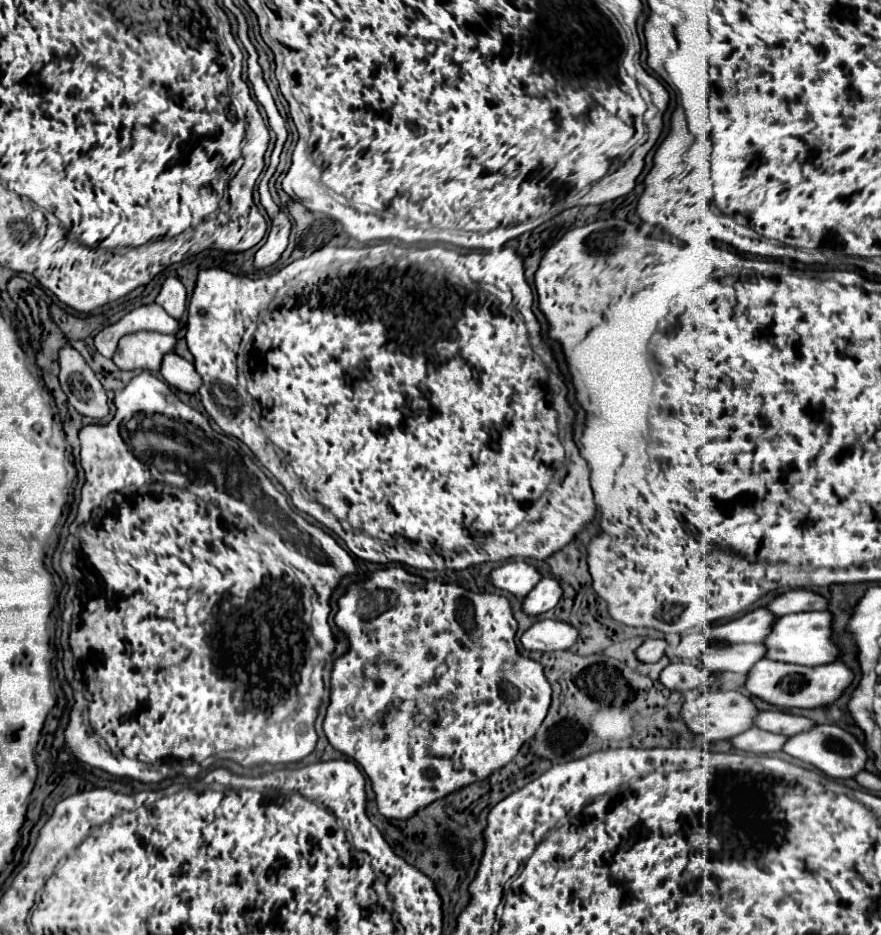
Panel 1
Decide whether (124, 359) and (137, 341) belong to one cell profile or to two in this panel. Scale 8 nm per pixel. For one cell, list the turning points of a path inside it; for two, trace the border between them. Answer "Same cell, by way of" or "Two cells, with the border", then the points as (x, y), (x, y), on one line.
Same cell, by way of (129, 350)

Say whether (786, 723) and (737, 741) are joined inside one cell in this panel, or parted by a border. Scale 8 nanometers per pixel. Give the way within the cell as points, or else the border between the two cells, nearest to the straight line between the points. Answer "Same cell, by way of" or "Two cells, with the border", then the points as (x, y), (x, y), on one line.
Two cells, with the border (753, 727), (759, 728), (760, 730), (766, 730), (766, 732), (783, 734), (787, 737)

